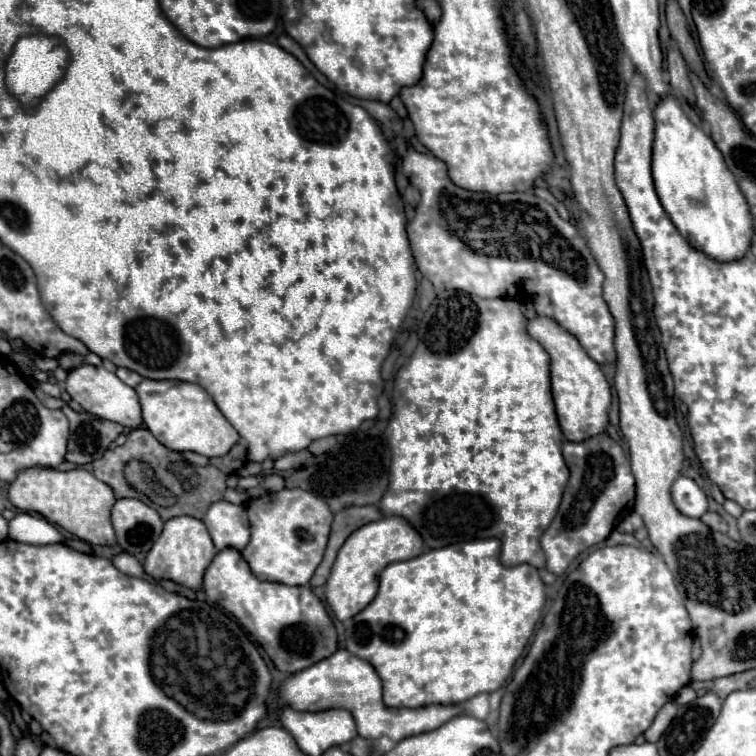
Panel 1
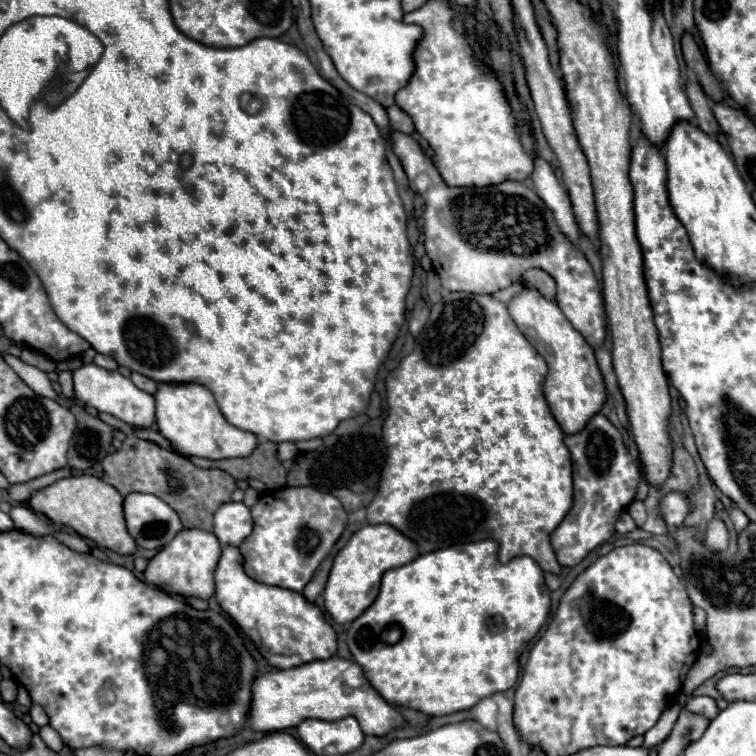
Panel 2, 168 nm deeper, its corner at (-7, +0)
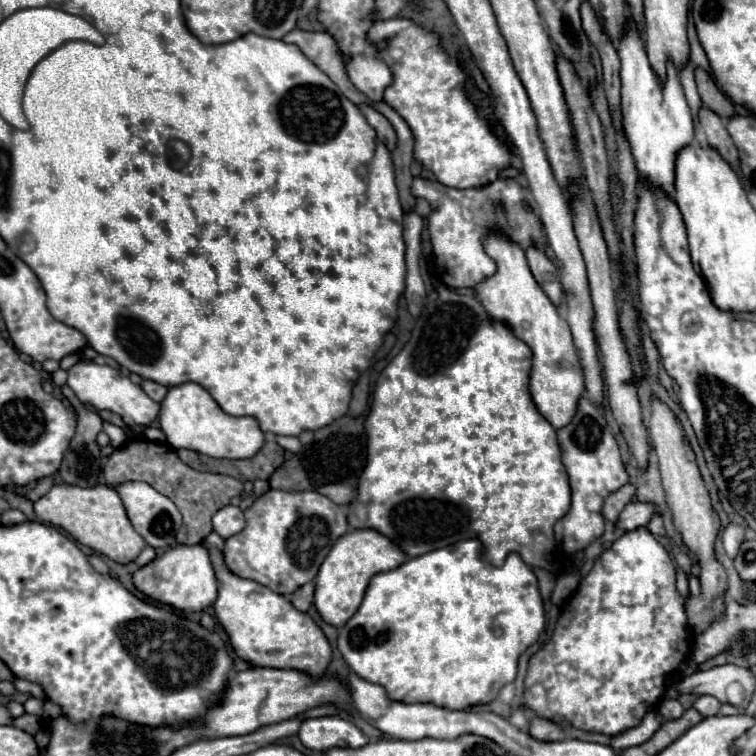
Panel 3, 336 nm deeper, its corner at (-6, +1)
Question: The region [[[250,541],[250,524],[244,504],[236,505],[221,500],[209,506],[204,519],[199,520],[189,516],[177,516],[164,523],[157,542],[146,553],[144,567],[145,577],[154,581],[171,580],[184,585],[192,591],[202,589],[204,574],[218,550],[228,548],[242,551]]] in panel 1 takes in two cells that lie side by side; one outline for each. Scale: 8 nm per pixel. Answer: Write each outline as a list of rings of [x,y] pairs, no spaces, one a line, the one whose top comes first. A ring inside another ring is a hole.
[[[226,500],[217,501],[209,506],[202,520],[217,550],[233,548],[241,552],[250,541],[250,524],[244,504],[236,505]]]
[[[177,516],[164,523],[164,531],[157,538],[157,542],[153,543],[151,550],[146,553],[142,567],[145,577],[149,579],[154,581],[170,579],[197,592],[202,589],[205,571],[217,553],[218,550],[214,547],[203,520]]]

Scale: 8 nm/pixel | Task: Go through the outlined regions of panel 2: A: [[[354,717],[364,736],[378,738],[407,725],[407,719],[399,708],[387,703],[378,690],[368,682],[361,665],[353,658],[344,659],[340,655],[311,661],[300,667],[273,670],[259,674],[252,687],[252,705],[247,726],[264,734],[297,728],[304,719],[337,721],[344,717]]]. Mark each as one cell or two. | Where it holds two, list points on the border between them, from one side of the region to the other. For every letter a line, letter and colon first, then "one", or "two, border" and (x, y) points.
A: one

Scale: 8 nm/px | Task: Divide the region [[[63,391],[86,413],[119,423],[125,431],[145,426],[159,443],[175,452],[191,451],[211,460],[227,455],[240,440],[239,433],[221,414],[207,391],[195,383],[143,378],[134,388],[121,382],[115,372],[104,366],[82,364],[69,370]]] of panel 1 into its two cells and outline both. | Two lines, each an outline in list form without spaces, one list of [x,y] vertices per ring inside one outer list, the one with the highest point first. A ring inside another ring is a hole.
[[[82,364],[69,370],[67,379],[63,384],[63,391],[70,395],[72,403],[81,405],[86,413],[119,423],[123,425],[125,431],[144,426],[140,399],[135,388],[121,382],[115,372],[111,372],[104,366]]]
[[[143,378],[135,392],[140,399],[144,426],[159,443],[172,451],[191,451],[211,460],[227,455],[240,440],[239,433],[221,414],[207,391],[195,383]]]

